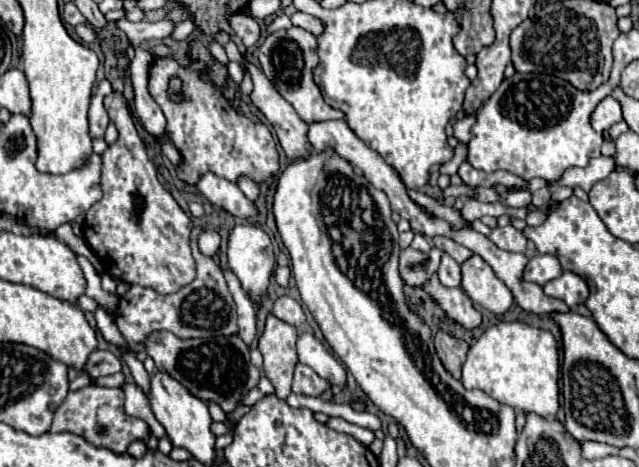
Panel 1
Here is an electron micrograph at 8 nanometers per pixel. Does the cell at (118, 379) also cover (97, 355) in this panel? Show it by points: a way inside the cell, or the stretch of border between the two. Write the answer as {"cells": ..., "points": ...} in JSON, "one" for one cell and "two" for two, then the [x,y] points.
{"cells":"two","points":[[93,381],[96,380],[96,378],[111,376],[112,374],[117,374],[121,371]]}

